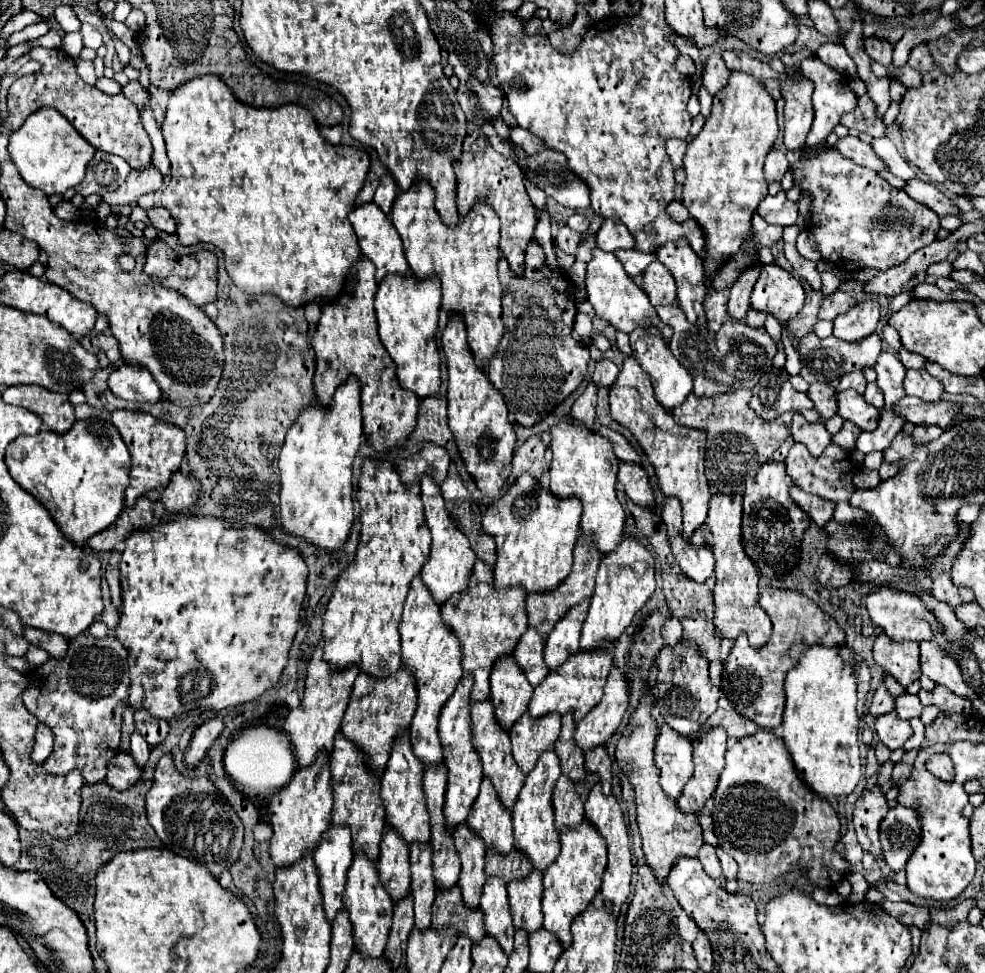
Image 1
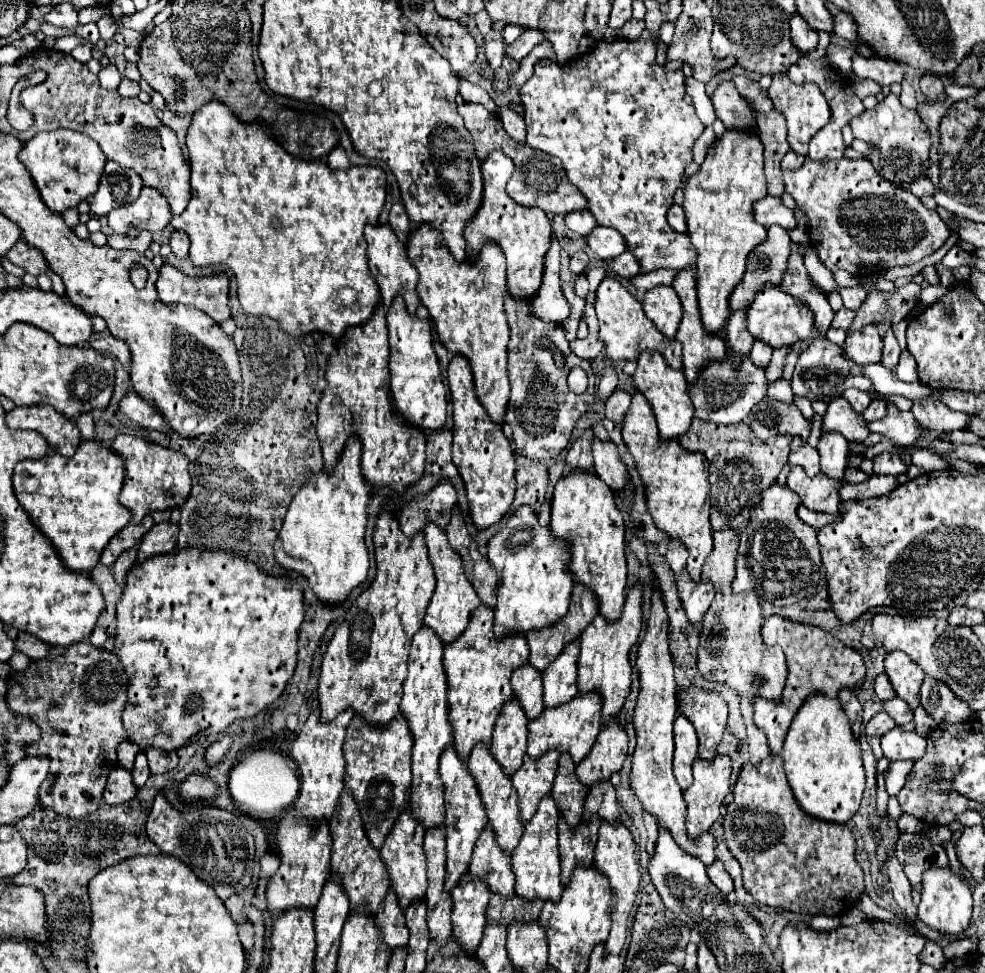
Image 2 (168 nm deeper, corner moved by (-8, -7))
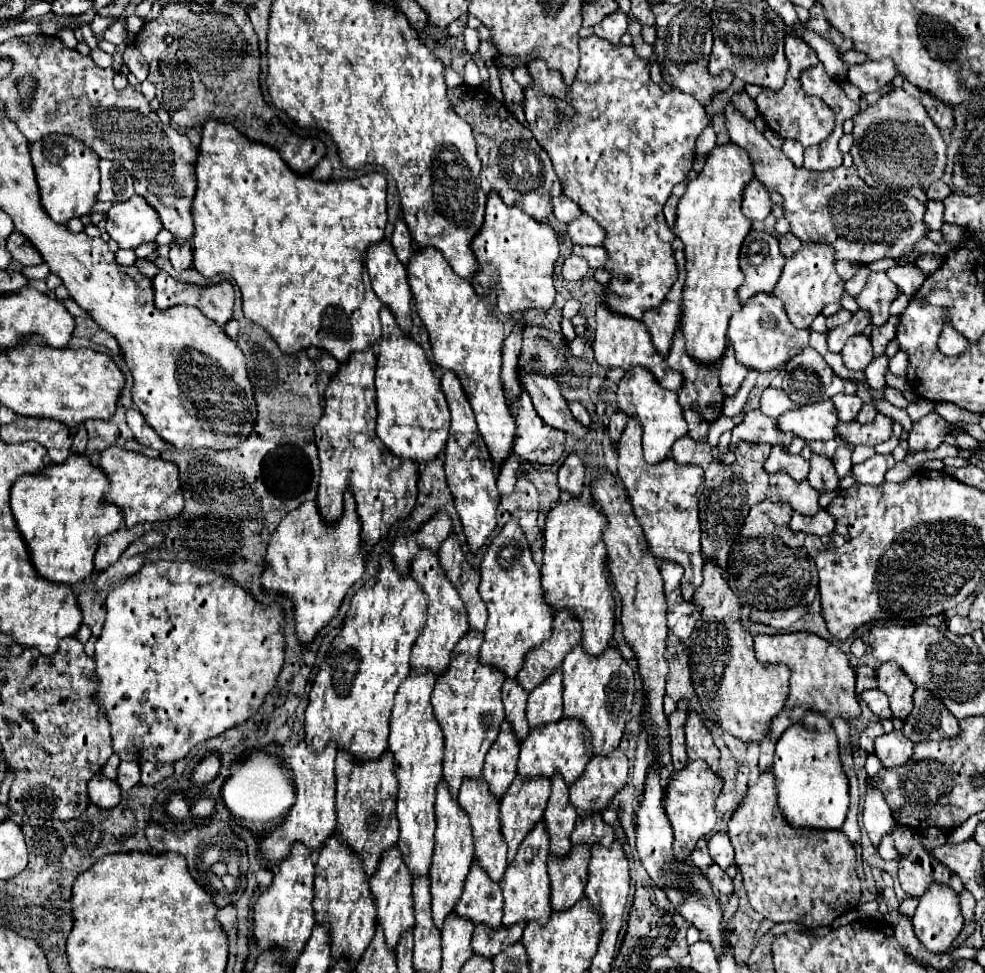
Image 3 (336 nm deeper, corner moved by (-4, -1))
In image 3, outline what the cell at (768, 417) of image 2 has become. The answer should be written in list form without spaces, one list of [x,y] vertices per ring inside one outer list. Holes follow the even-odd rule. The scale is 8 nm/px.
[[[760,409],[748,411],[744,421],[732,429],[732,441],[752,441],[752,443],[770,443],[788,447],[794,439],[794,433],[784,433],[764,415]]]

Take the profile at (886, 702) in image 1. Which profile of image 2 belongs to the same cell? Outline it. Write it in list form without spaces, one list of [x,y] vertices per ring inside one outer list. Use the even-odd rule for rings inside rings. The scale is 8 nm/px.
[[[880,711],[866,725],[866,737],[882,737],[884,733],[888,733],[894,727],[896,727],[896,723],[892,719],[888,719],[888,715],[884,711]]]

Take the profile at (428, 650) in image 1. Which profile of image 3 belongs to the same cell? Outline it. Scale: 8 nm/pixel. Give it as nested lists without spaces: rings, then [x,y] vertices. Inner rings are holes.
[[[408,673],[408,677],[398,687],[394,709],[390,717],[390,751],[394,753],[394,771],[400,781],[396,815],[400,821],[400,839],[398,847],[402,859],[408,863],[412,875],[426,875],[430,869],[434,853],[434,797],[436,785],[442,777],[442,755],[444,755],[444,737],[436,717],[432,713],[430,695],[436,683],[436,673]]]

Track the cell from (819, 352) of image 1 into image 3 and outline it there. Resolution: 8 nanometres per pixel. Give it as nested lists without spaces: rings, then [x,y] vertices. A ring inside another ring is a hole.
[[[806,347],[786,363],[786,379],[782,389],[794,401],[808,405],[832,399],[836,393],[856,393],[858,385],[852,379],[838,377],[822,355],[818,355],[818,351]]]

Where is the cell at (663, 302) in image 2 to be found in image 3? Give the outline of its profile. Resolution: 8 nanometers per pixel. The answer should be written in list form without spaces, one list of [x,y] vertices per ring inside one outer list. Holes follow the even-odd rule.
[[[664,299],[660,307],[646,311],[642,321],[648,327],[648,331],[652,335],[652,341],[654,341],[654,347],[658,349],[658,353],[662,353],[666,357],[668,349],[672,345],[676,325],[680,321],[680,305],[676,301]]]

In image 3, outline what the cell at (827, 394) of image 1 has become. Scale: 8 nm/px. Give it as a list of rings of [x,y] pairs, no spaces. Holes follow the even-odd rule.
[[[814,453],[812,459],[812,469],[810,469],[810,475],[808,475],[808,481],[814,489],[820,489],[820,491],[830,491],[830,489],[836,489],[838,487],[838,475],[836,475],[836,469],[834,469],[834,463],[832,459],[828,459],[826,455],[818,455]]]

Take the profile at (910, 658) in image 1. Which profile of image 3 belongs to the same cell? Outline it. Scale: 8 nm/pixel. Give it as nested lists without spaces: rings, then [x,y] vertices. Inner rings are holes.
[[[886,661],[880,665],[878,689],[888,695],[894,717],[908,717],[908,713],[912,711],[912,693],[916,685],[912,685],[912,681],[906,677],[896,661]]]

